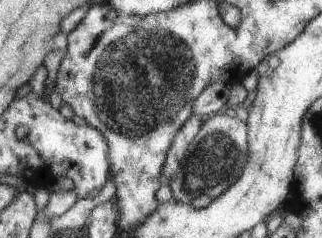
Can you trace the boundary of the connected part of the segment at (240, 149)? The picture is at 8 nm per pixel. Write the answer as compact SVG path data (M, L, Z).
M217 113L203 122L203 127L187 149L183 163L183 177L173 183L173 201L189 203L200 195L209 195L214 200L241 175L248 160L249 126L247 121Z

